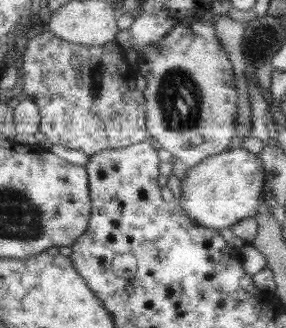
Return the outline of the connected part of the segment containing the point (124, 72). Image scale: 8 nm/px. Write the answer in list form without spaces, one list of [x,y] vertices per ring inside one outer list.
[[[53,31],[43,32],[27,45],[23,69],[23,94],[40,106],[40,137],[48,139],[51,144],[82,150],[91,157],[105,149],[129,146],[151,139],[144,91],[135,88],[139,70],[127,63],[125,50],[117,41],[91,47],[62,40]]]

